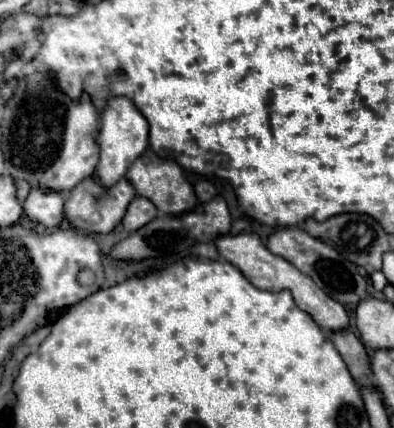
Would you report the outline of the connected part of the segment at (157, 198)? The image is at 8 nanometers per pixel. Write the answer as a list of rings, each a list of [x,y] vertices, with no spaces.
[[[147,149],[143,155],[139,155],[133,165],[127,171],[127,181],[135,187],[137,195],[143,195],[155,203],[155,207],[161,213],[177,215],[183,211],[191,211],[197,205],[197,197],[193,193],[193,187],[187,183],[181,167],[171,159],[159,159],[151,149]]]

